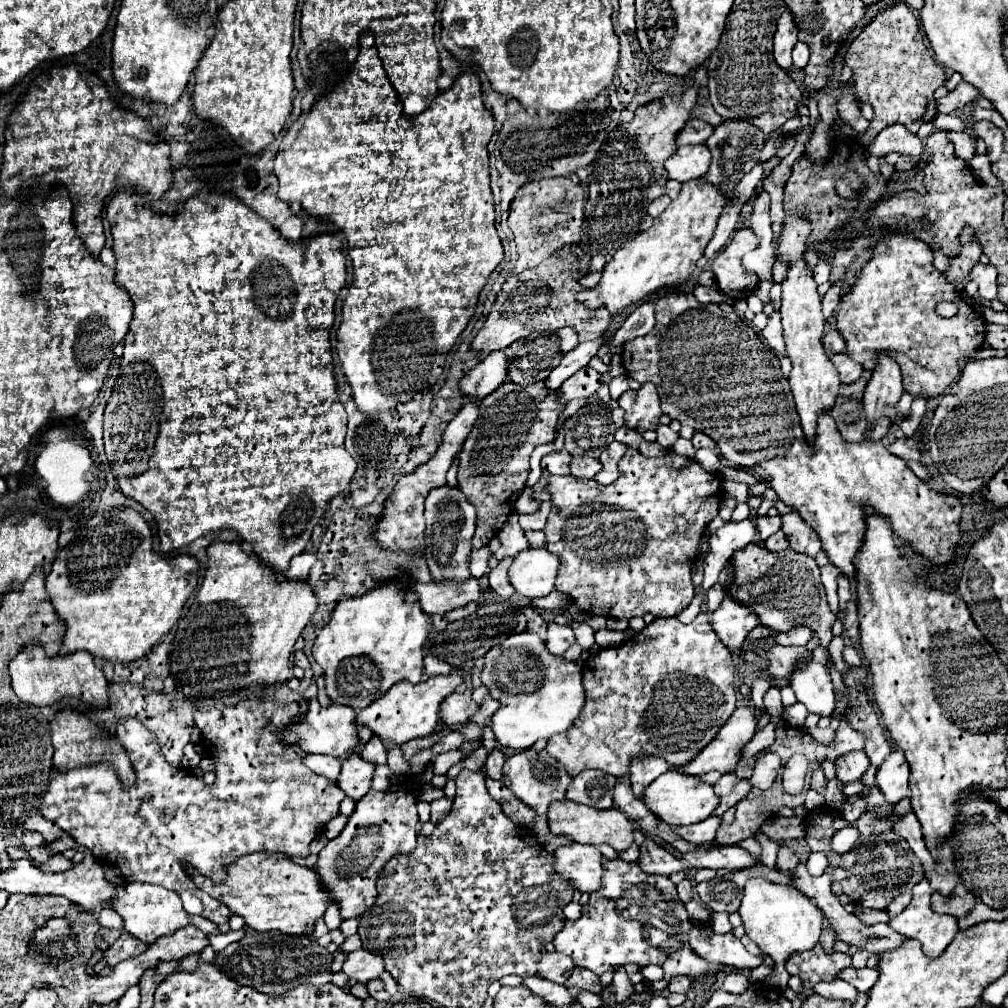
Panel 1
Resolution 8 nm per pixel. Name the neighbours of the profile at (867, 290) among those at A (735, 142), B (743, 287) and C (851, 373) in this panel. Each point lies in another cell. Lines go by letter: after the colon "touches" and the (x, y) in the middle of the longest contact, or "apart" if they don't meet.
A: apart
B: apart
C: touches (855, 361)

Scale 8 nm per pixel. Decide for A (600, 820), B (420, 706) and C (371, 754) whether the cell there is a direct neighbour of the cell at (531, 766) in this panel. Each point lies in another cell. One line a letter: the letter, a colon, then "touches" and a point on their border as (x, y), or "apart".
A: touches (553, 801)
B: apart
C: apart

